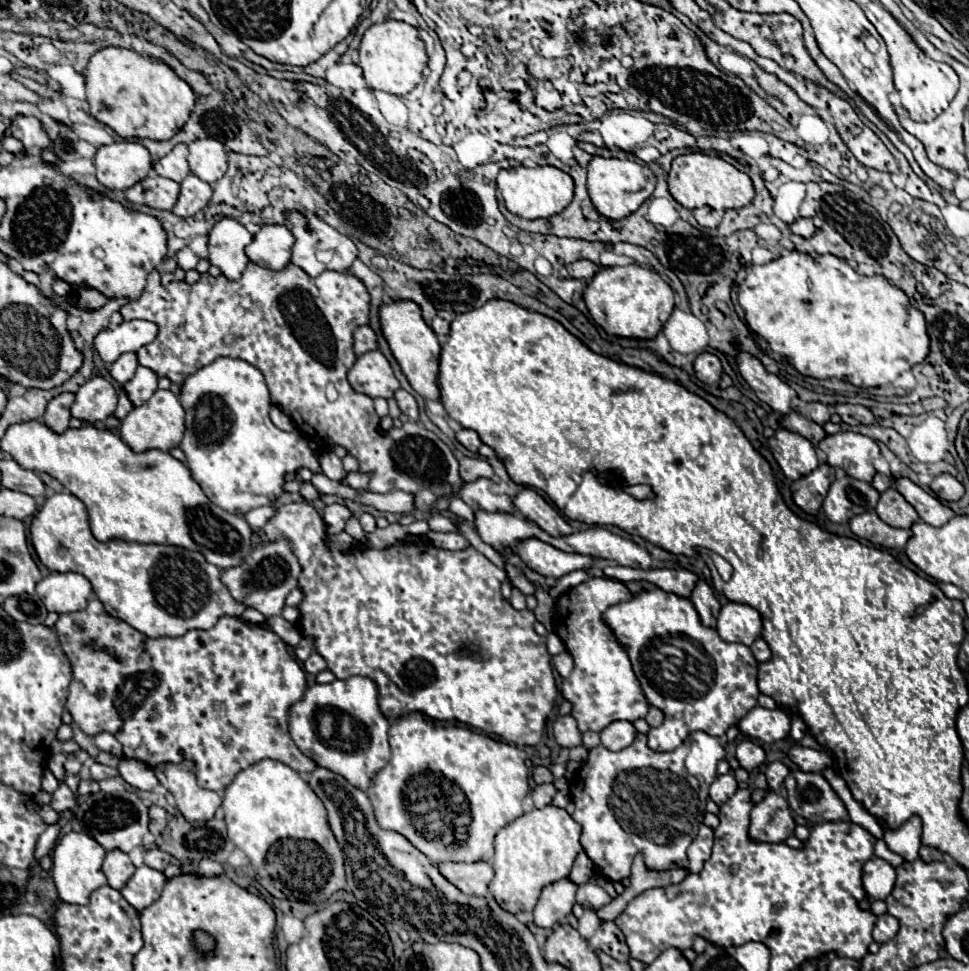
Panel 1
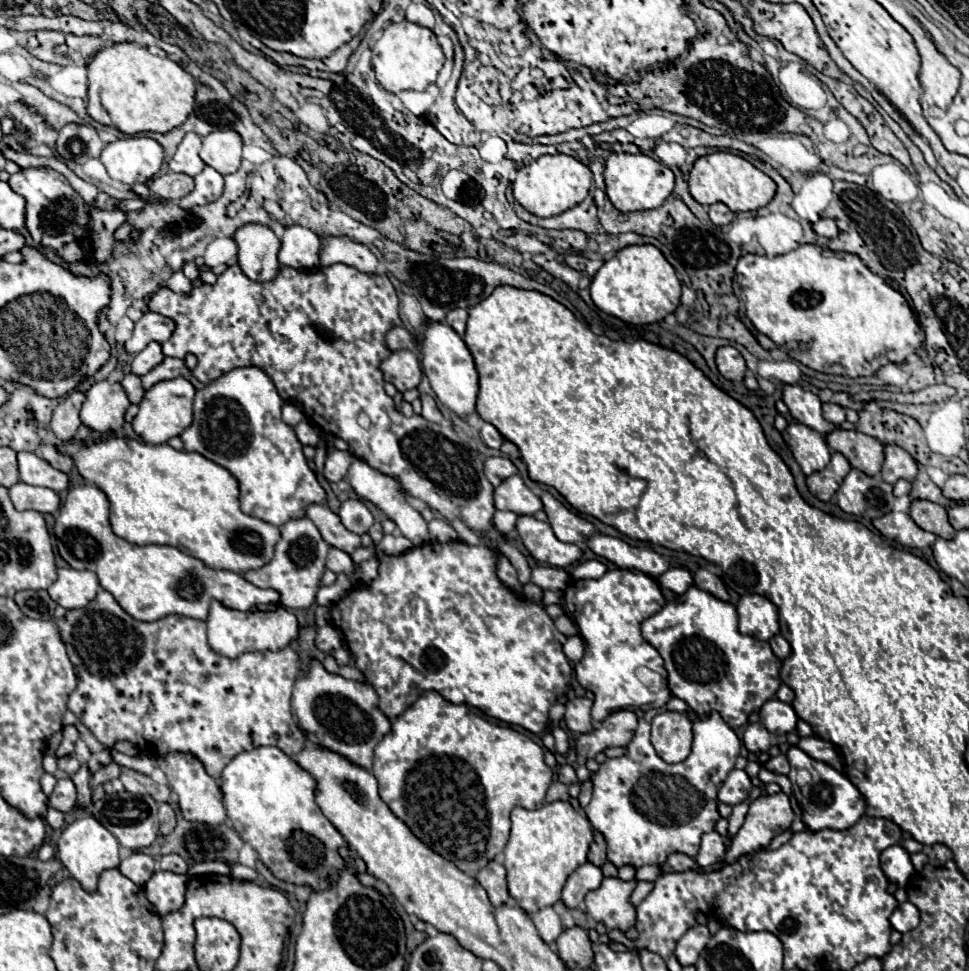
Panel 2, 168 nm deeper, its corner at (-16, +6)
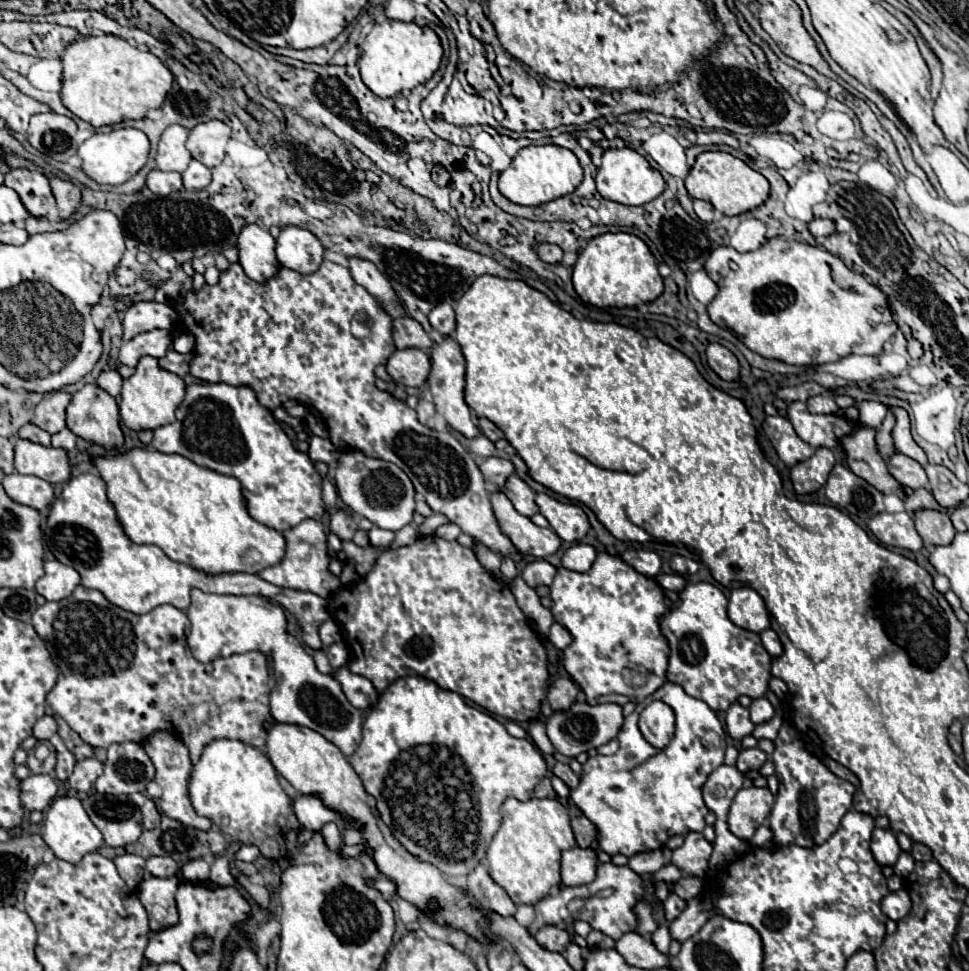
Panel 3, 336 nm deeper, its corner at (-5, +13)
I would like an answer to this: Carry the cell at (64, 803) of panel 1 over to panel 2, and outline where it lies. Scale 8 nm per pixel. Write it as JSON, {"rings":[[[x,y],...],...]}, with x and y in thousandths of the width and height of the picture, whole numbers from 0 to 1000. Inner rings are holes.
{"rings":[[[62,801],[50,822],[50,830],[62,836],[74,834],[78,828],[78,809],[72,801]]]}

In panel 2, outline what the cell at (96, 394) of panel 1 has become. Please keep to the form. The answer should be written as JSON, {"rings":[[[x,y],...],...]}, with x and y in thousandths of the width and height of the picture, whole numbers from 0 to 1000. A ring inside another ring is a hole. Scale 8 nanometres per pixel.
{"rings":[[[111,391],[99,393],[89,404],[89,414],[83,422],[83,433],[87,439],[99,445],[120,445],[128,439],[128,424],[134,418],[132,408],[124,395],[114,395]]]}

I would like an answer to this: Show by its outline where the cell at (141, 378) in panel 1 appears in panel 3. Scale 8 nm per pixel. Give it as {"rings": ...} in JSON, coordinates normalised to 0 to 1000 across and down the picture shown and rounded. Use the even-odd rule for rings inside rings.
{"rings":[[[174,359],[174,364],[164,370],[164,376],[170,382],[176,382],[176,384],[181,384],[185,388],[191,388],[195,384],[195,372],[197,372],[197,364],[187,366],[181,359]]]}

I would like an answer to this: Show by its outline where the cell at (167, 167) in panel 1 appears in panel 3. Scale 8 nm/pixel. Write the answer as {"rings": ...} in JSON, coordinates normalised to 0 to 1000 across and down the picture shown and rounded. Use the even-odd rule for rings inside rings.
{"rings":[[[176,129],[170,133],[170,137],[166,139],[164,145],[164,153],[162,153],[162,172],[166,176],[191,176],[193,170],[197,168],[197,158],[193,156],[191,147],[193,147],[193,139],[195,135],[187,129]]]}

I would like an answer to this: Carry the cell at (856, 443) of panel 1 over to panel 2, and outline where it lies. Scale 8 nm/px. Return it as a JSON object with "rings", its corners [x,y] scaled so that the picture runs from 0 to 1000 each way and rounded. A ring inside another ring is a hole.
{"rings":[[[914,459],[914,474],[912,474],[912,482],[910,482],[912,496],[923,498],[929,492],[941,496],[941,494],[945,494],[945,488],[947,488],[947,478],[937,465],[933,465],[931,461],[925,461],[925,459]]]}

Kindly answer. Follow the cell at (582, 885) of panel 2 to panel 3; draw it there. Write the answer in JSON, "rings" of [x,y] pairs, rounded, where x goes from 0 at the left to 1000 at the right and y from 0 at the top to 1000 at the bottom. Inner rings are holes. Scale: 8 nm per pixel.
{"rings":[[[591,872],[579,881],[579,909],[583,913],[604,911],[614,905],[616,881],[612,874]]]}

